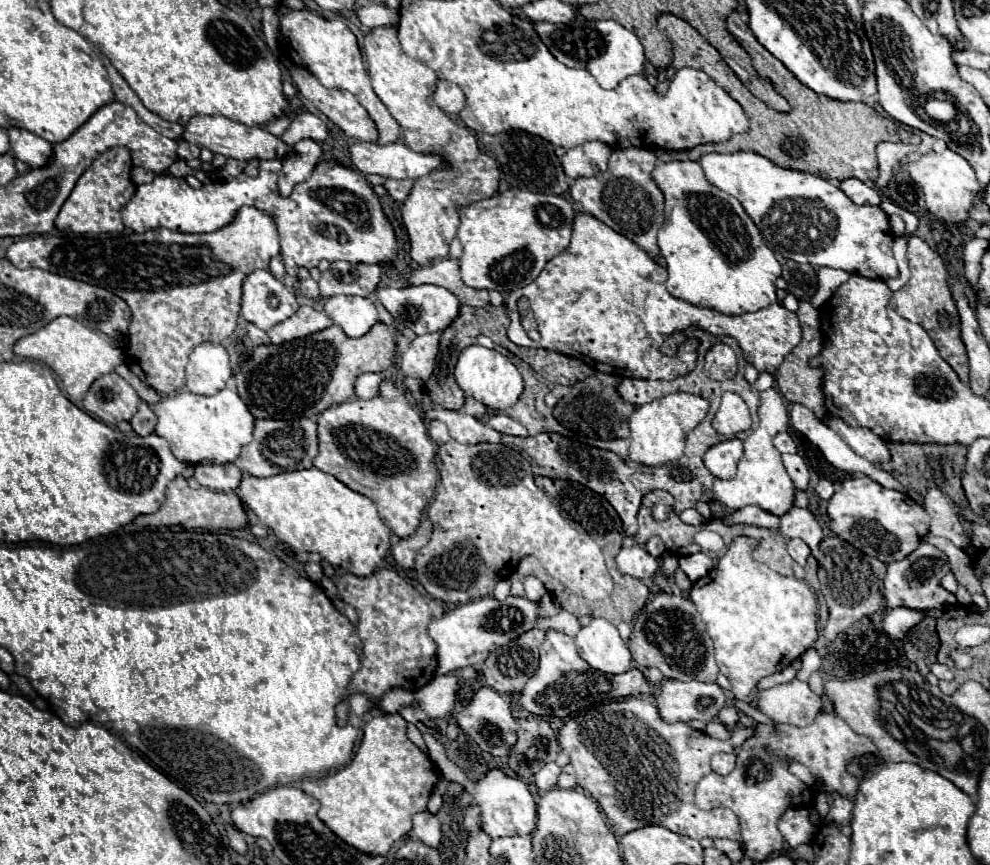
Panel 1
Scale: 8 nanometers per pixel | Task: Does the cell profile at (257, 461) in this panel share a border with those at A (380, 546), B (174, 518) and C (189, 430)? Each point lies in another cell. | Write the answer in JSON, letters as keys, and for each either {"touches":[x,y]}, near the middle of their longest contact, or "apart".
{"A":{"touches":[276,473]},"B":"apart","C":{"touches":[246,443]}}

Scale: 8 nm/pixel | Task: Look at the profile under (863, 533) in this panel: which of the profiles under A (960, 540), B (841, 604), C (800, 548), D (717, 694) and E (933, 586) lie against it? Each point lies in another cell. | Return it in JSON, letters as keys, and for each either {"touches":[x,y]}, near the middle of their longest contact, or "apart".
{"A":{"touches":[928,516]},"B":{"touches":[857,548]},"C":"apart","D":"apart","E":{"touches":[906,555]}}

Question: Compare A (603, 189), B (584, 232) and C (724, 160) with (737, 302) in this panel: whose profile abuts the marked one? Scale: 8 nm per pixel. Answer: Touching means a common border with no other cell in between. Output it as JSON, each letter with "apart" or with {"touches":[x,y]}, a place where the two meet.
{"A":{"touches":[663,205]},"B":{"touches":[708,307]},"C":{"touches":[739,203]}}

